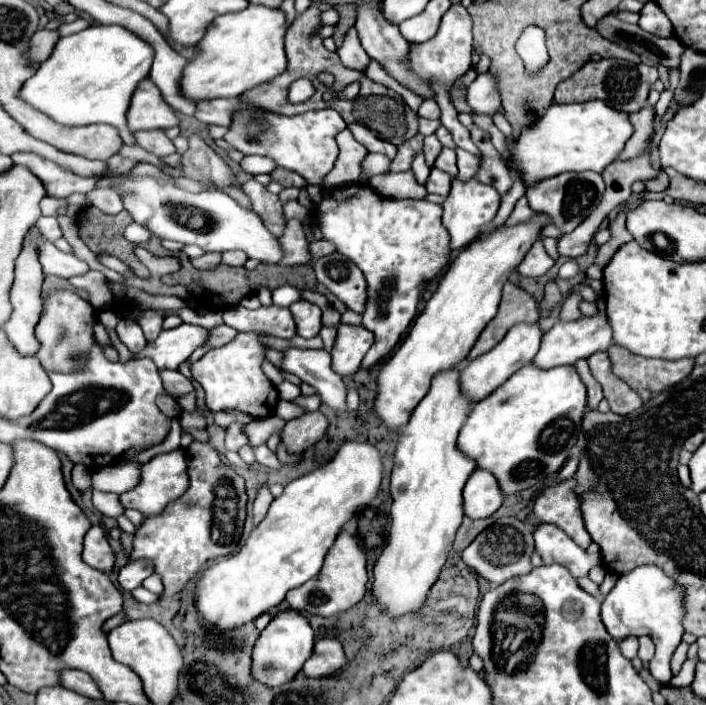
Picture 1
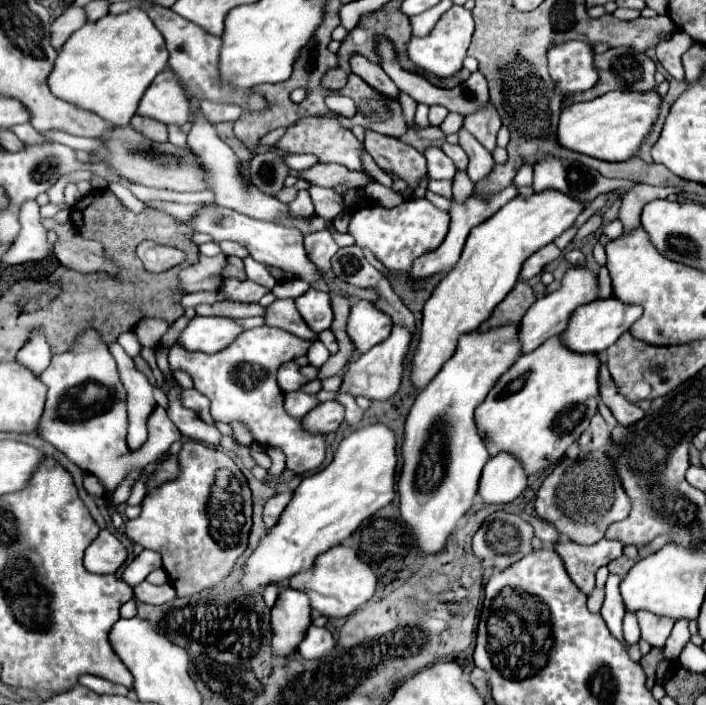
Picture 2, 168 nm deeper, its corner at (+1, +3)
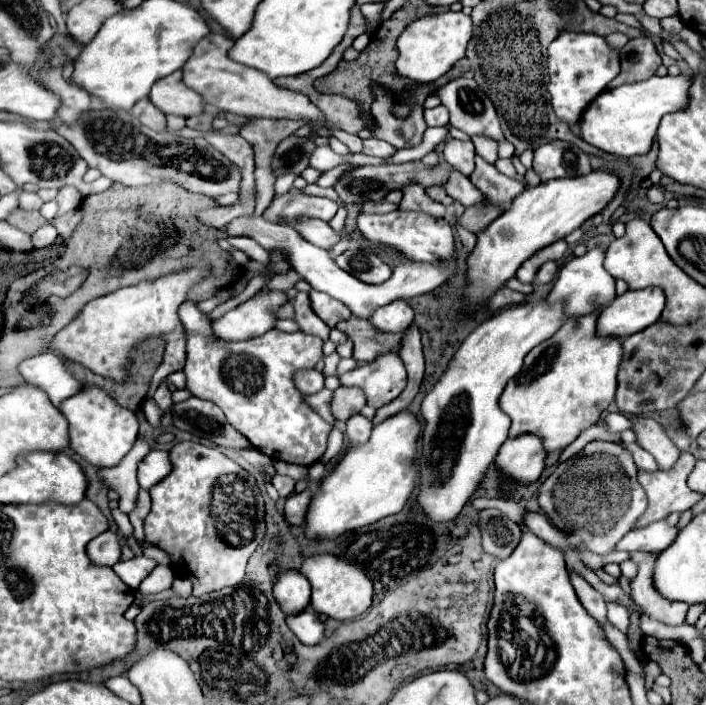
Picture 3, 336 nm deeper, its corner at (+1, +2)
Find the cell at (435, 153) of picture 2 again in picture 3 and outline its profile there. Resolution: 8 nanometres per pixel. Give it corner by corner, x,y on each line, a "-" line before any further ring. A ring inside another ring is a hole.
453,171
451,177
449,177
449,183
445,185
445,191
455,199
459,201
463,207
477,207
477,205
483,205
487,199
485,195
469,181
469,177
465,177
463,173
459,171

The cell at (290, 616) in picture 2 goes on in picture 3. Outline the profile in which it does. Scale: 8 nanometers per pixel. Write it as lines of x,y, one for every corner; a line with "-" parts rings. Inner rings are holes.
281,569
273,581
273,593
285,613
299,613
309,605
311,585
297,569

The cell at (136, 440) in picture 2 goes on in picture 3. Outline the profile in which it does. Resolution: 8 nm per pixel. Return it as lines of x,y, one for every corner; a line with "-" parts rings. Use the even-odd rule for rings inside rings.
135,441
129,455
111,469
103,469
101,475
105,477
105,485
119,493
119,507
121,513
129,515
137,507
139,495
139,481
137,481
137,465
149,453
149,445
145,441

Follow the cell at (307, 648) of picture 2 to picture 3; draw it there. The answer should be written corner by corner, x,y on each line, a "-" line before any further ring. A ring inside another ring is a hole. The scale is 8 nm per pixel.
303,609
295,615
289,615
287,625
305,645
315,645
323,639
323,623
319,621
319,615
311,609

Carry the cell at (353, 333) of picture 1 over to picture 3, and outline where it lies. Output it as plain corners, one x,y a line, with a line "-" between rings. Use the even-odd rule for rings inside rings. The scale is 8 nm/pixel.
397,299
385,307
379,307
373,315
371,315
371,323
381,329
381,331
389,331
389,333
399,333
405,331
409,325
413,325
413,317
415,311
409,305
409,301
405,299

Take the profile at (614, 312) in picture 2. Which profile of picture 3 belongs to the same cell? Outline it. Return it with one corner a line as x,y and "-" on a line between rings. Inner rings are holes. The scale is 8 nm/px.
645,287
627,291
603,309
597,333
609,337
629,337
649,325
653,325
665,307
665,293
659,287

